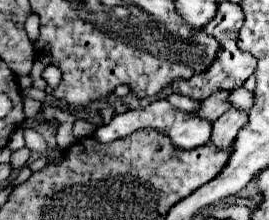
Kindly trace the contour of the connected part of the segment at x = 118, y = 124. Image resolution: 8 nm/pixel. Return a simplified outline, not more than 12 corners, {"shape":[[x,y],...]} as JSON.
{"shape":[[168,101],[112,117],[94,131],[110,143],[154,127],[176,147],[210,141],[212,123]]}

